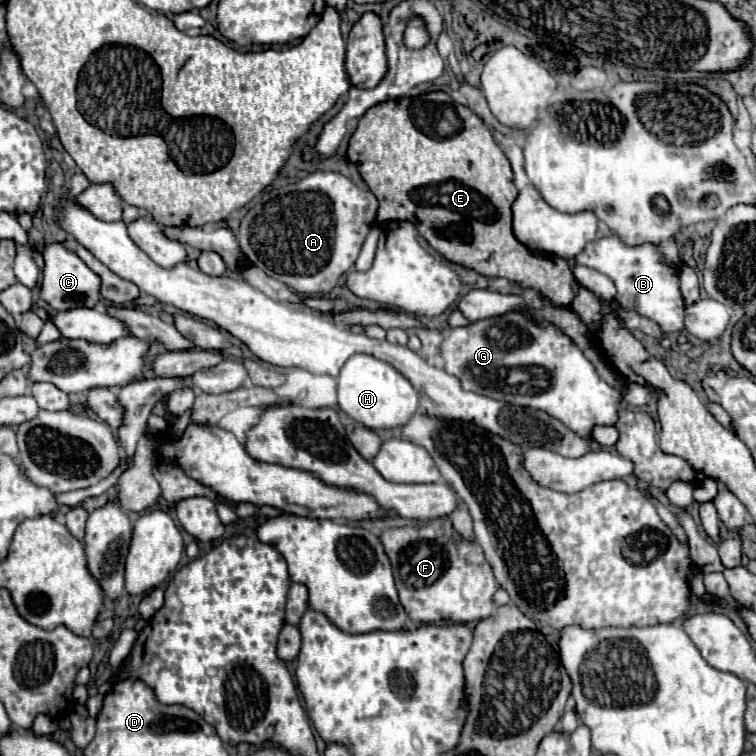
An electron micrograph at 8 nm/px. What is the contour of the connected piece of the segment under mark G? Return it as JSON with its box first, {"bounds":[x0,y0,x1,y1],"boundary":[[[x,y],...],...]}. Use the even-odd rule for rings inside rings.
{"bounds":[441,312,621,438],"boundary":[[[507,312],[507,314],[499,316],[499,318],[485,318],[485,320],[479,320],[479,322],[473,322],[473,324],[469,324],[469,326],[465,326],[465,328],[453,328],[453,330],[447,334],[447,338],[443,340],[443,344],[441,344],[441,356],[443,356],[443,360],[445,360],[445,370],[447,370],[449,374],[457,376],[457,378],[461,380],[461,384],[463,384],[465,390],[471,390],[471,392],[477,392],[477,394],[485,394],[485,396],[495,398],[495,400],[505,400],[505,402],[511,402],[511,404],[517,404],[517,406],[529,406],[529,408],[545,410],[545,412],[551,414],[553,418],[561,420],[567,428],[571,428],[573,432],[577,432],[579,436],[587,436],[587,438],[589,438],[593,426],[597,426],[597,424],[615,424],[615,422],[617,422],[617,410],[619,410],[619,406],[621,406],[621,392],[619,392],[617,388],[605,384],[605,382],[595,374],[593,364],[591,364],[591,362],[583,356],[583,352],[571,342],[571,338],[567,338],[561,330],[557,330],[555,326],[547,326],[547,328],[537,326],[537,324],[529,322],[529,318],[527,318],[525,314],[521,314],[521,312]]]}

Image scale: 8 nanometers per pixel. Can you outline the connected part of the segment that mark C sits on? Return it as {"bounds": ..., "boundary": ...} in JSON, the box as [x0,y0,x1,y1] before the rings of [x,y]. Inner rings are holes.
{"bounds":[39,242,101,310],"boundary":[[[53,242],[53,244],[47,244],[43,258],[45,258],[45,266],[41,272],[41,286],[39,286],[39,298],[43,302],[47,302],[55,310],[69,310],[79,306],[93,308],[99,302],[101,280],[97,274],[93,274],[87,268],[87,264],[79,256],[65,250],[61,244]]]}

